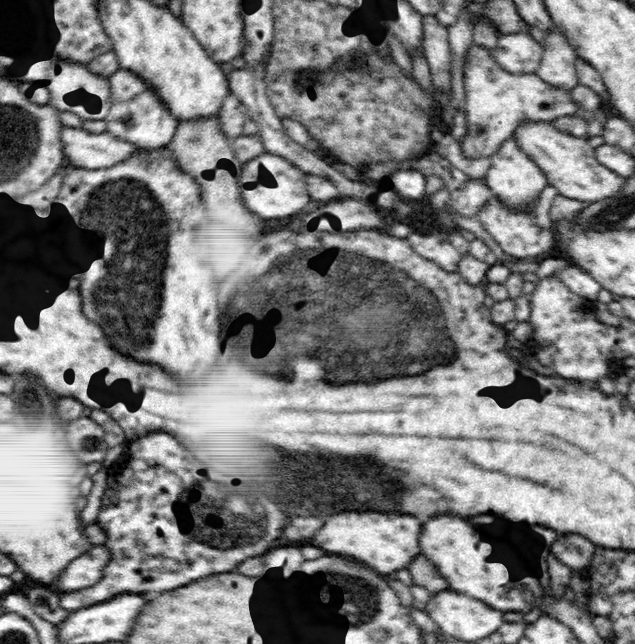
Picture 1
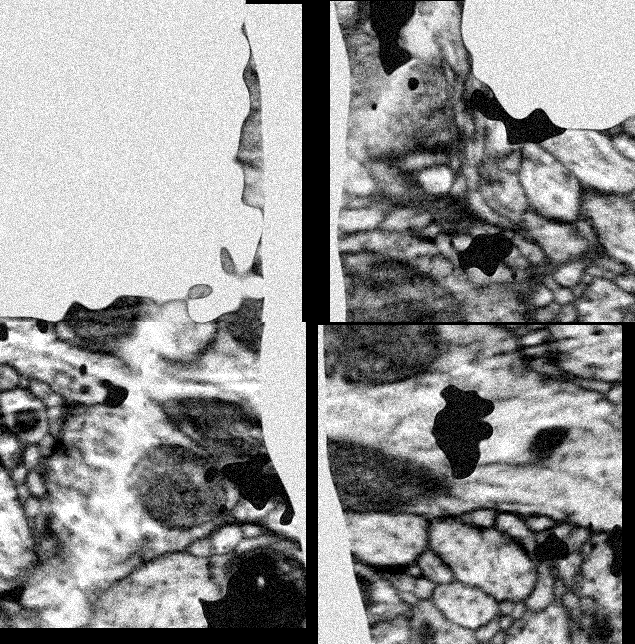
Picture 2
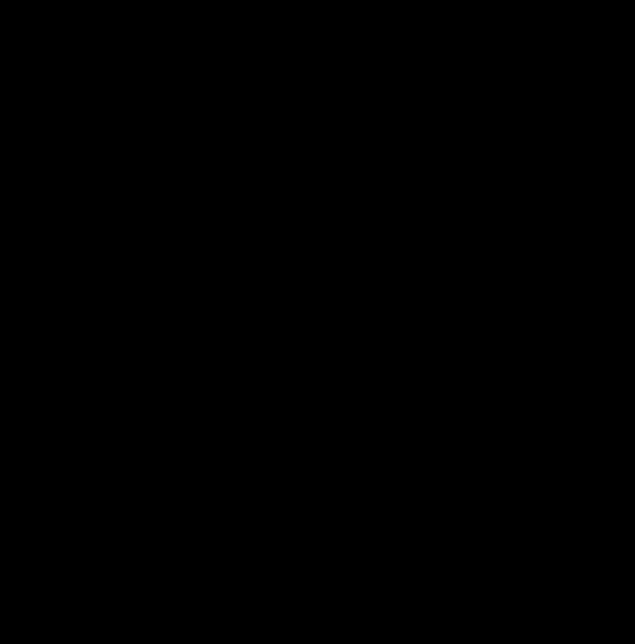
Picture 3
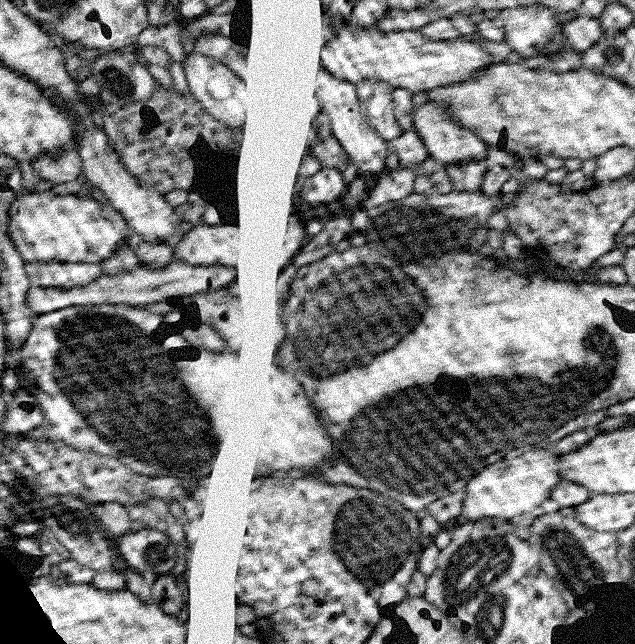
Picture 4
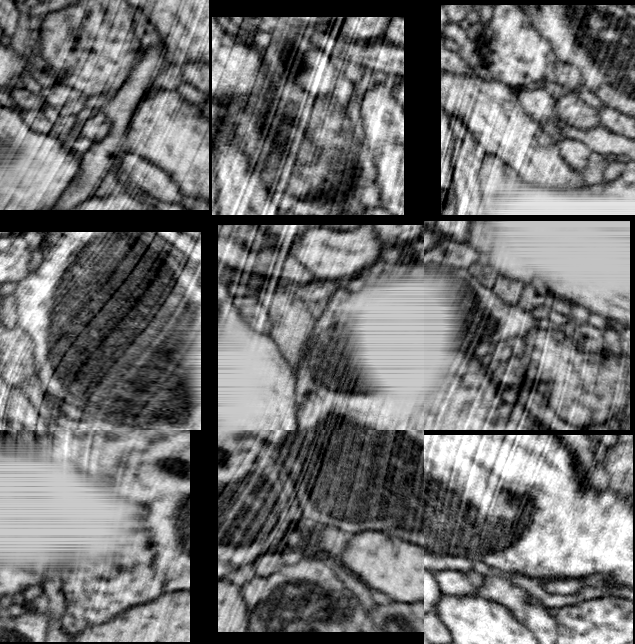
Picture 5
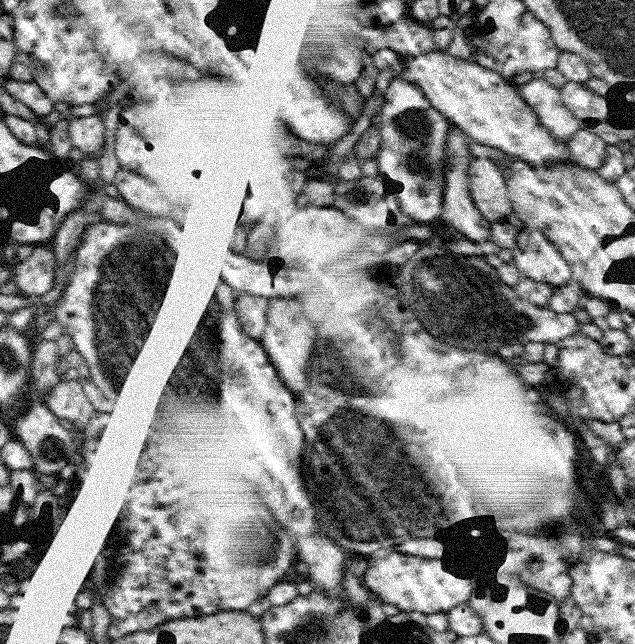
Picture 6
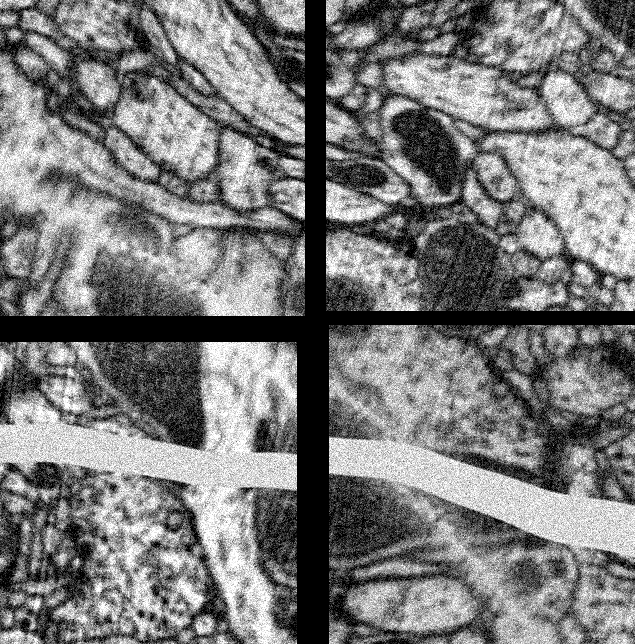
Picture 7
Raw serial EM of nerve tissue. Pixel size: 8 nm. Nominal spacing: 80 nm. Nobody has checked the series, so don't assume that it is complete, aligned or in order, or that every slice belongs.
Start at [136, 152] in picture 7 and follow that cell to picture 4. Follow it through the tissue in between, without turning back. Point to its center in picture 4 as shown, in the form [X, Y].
[73, 274]

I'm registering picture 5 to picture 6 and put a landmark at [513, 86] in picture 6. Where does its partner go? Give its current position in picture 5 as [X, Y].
[516, 102]

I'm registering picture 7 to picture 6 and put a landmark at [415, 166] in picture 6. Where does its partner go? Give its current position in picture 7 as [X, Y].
[423, 152]

